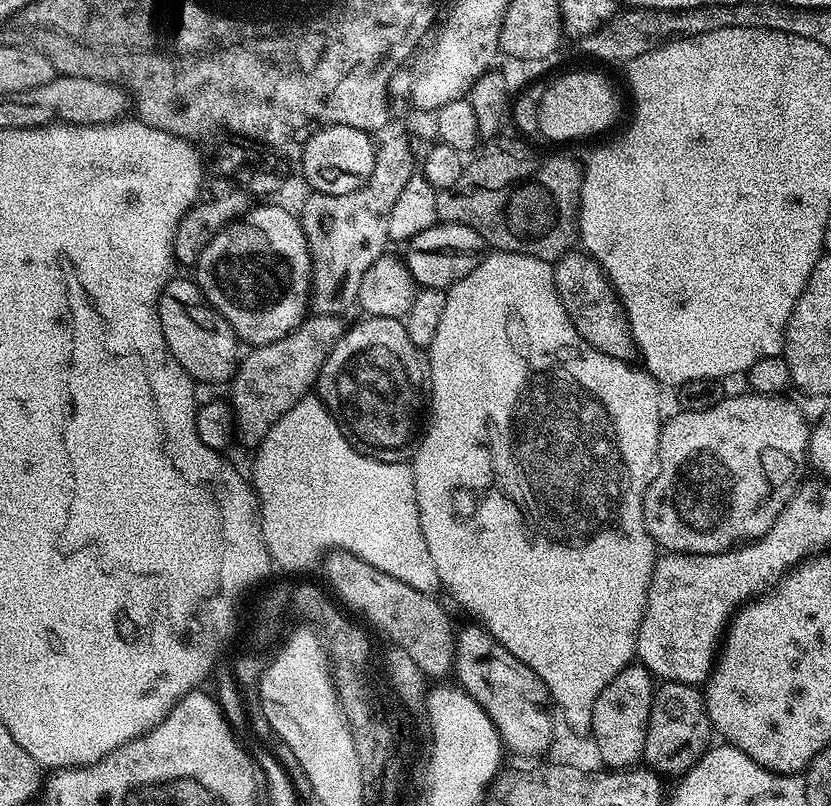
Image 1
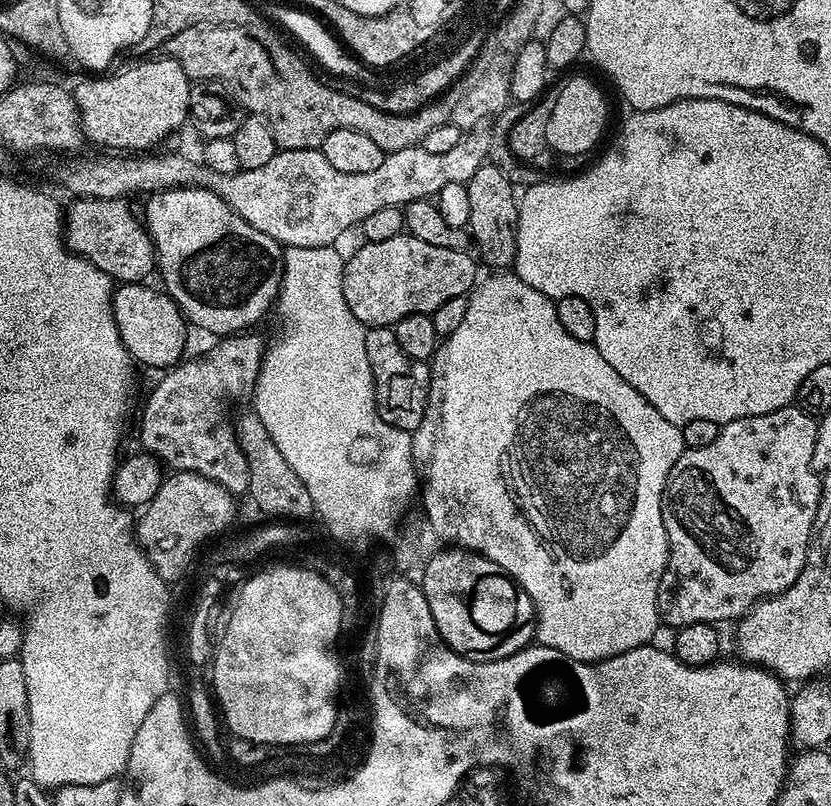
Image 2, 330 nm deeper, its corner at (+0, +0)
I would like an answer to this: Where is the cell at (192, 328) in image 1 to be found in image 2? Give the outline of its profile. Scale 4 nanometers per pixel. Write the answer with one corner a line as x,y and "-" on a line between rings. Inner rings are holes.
147,283
120,284
112,293
112,313
118,334
128,355
137,365
167,370
179,363
185,355
184,343
188,340
186,317
171,296
159,287
147,288

